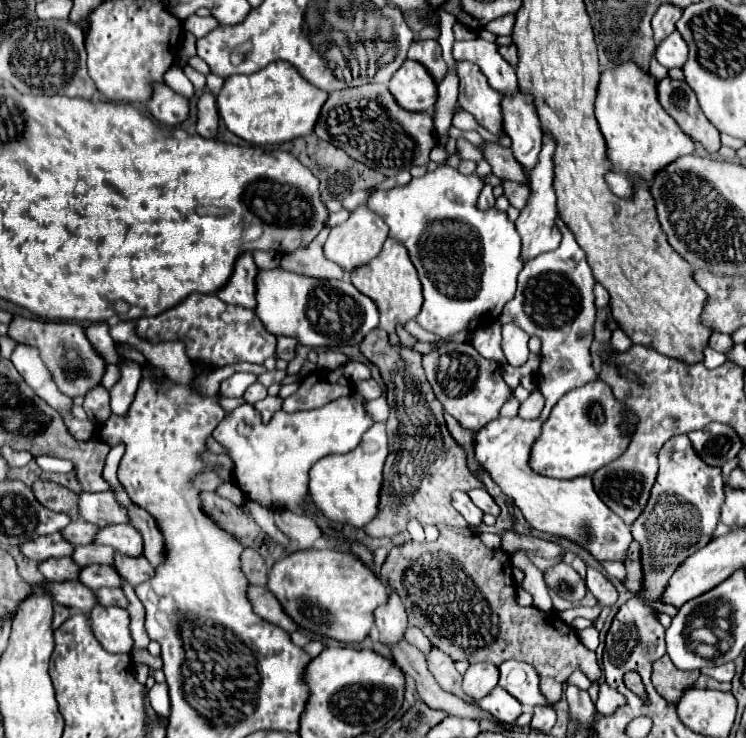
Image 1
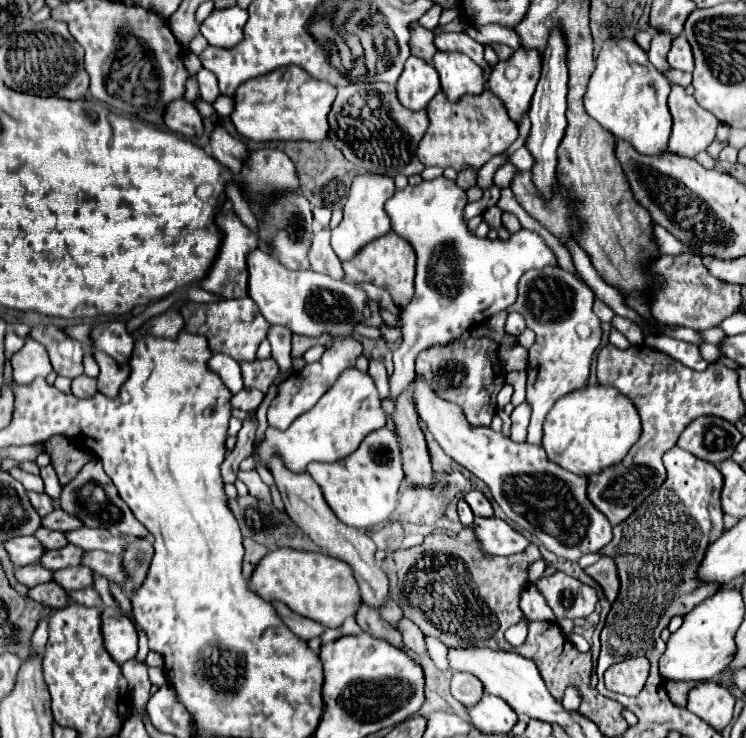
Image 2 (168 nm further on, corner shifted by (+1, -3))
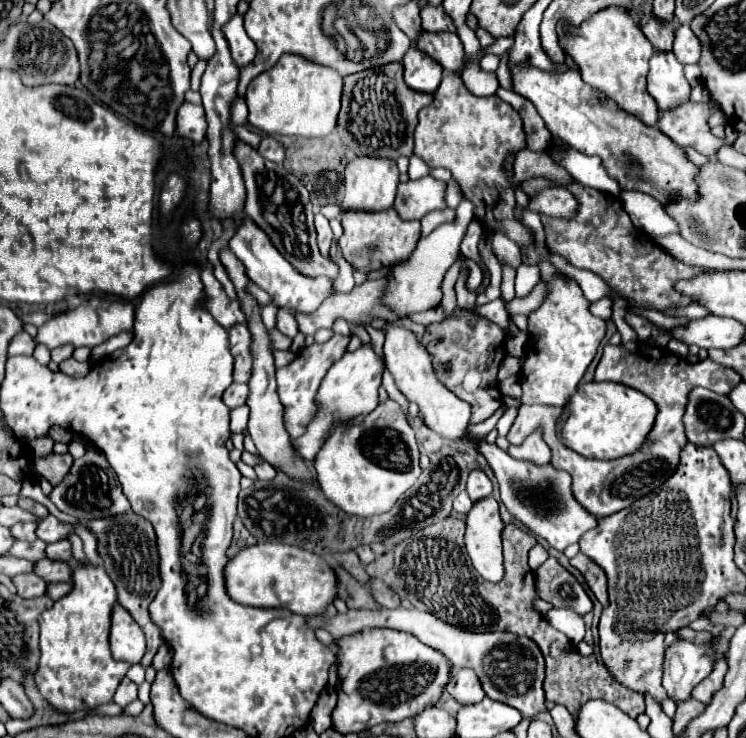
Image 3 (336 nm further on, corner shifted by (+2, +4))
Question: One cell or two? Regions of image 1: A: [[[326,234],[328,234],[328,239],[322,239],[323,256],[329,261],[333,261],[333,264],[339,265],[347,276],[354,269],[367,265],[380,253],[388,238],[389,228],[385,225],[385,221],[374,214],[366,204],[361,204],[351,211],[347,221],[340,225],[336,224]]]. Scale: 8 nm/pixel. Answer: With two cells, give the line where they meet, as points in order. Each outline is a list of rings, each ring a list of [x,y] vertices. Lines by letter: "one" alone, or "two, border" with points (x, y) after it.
A: one

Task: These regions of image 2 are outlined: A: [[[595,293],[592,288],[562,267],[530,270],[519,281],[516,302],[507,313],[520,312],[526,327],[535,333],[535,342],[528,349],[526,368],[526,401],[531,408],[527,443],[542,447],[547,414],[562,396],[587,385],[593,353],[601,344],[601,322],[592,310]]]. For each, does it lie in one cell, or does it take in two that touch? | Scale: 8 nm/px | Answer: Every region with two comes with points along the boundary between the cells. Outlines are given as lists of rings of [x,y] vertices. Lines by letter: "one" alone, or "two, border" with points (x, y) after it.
A: one

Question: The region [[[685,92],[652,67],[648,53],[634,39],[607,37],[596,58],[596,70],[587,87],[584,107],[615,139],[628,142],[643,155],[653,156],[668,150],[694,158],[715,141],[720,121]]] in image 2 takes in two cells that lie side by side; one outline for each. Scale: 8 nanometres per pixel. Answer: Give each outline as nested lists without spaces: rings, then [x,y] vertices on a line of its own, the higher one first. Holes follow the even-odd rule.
[[[607,37],[596,58],[596,70],[584,97],[585,111],[611,132],[615,139],[628,142],[643,155],[656,155],[667,150],[672,117],[668,107],[671,85],[648,60],[648,53],[634,39]]]
[[[671,85],[668,107],[673,124],[667,150],[694,158],[715,141],[720,121],[712,112],[699,106],[693,95],[685,92],[683,87]]]

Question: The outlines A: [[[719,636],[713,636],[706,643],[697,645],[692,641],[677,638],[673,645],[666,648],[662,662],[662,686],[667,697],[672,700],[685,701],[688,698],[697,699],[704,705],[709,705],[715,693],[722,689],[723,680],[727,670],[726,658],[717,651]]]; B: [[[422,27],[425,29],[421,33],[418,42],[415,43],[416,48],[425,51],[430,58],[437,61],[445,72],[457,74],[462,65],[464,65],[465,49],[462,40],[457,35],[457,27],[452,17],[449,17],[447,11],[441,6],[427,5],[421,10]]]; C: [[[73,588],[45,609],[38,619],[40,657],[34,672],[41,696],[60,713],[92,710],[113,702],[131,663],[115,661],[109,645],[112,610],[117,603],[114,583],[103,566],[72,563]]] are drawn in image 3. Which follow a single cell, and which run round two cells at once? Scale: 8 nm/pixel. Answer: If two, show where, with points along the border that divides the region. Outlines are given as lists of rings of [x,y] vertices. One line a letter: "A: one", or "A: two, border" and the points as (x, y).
A: two, border (721, 655), (714, 662), (713, 668), (693, 687), (690, 692), (691, 697)
B: two, border (424, 30), (431, 32), (451, 31), (456, 33)
C: one

